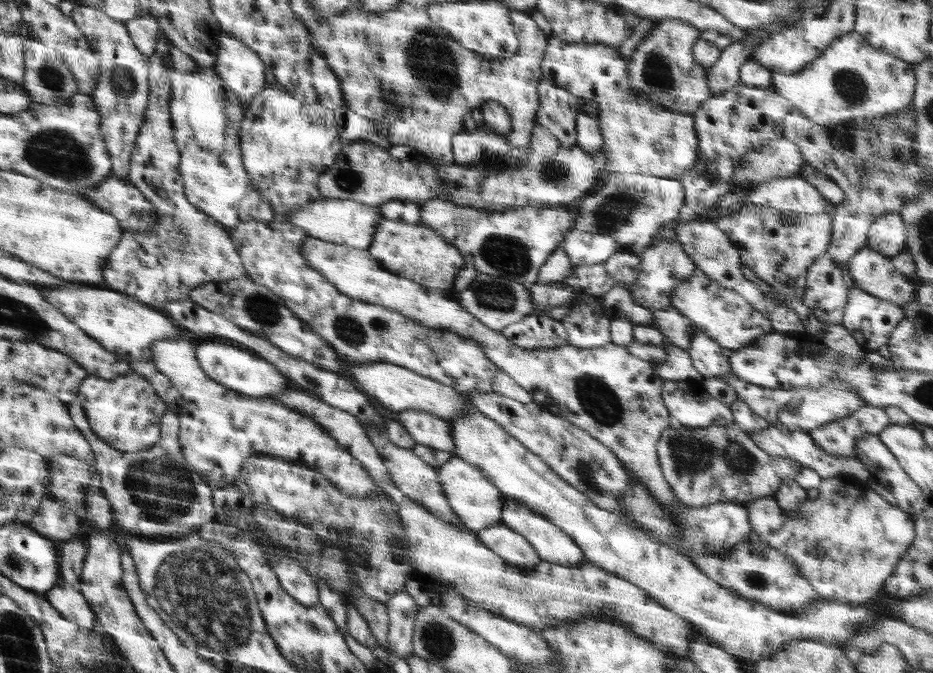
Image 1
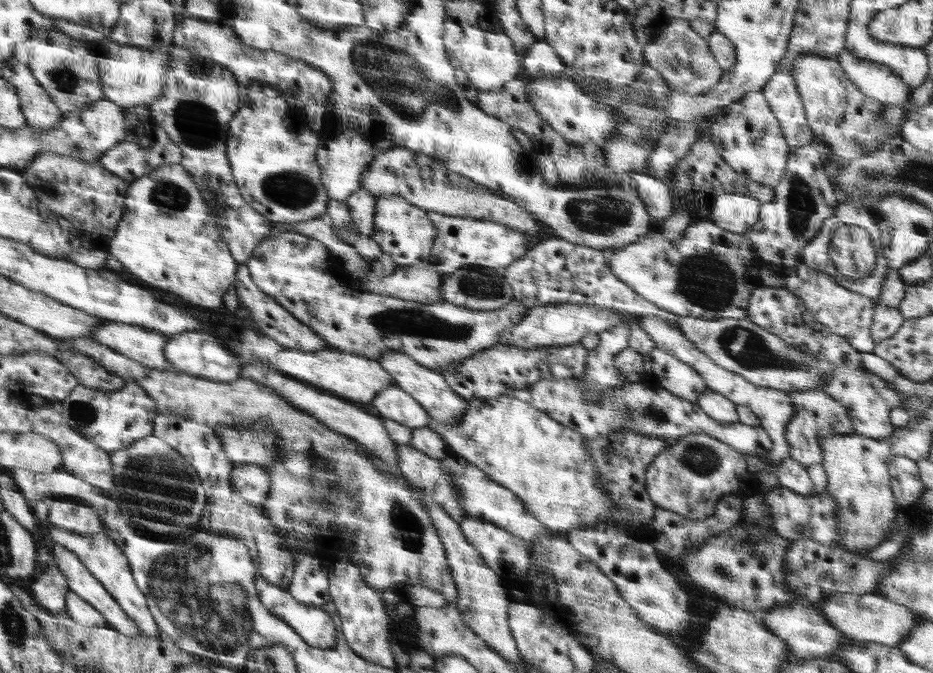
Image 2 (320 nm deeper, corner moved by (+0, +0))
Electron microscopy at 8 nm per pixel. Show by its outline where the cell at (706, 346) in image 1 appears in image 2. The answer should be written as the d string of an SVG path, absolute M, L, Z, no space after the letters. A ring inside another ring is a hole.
M550 238L537 242L524 257L502 271L505 283L513 288L514 299L529 308L546 305L596 305L640 316L654 315L669 320L679 328L680 316L637 294L632 287L610 270L609 257L602 249L570 242L565 238Z

